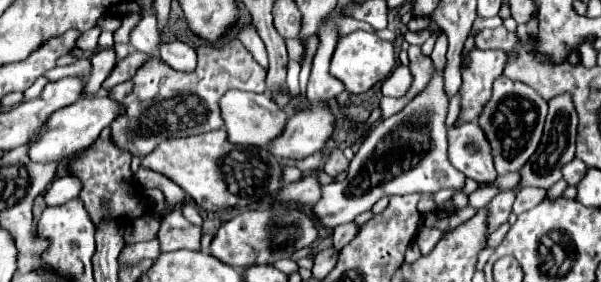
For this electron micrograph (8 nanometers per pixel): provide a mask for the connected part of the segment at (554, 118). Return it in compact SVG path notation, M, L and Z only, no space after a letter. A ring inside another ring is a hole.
M562 94L558 98L552 98L550 102L550 110L546 116L546 126L544 126L544 136L542 142L538 146L538 150L534 152L534 156L526 162L526 166L522 166L520 174L522 174L522 184L524 186L540 186L540 188L550 188L554 182L558 182L562 178L562 166L570 160L574 160L574 150L576 150L576 126L578 126L578 116L574 110L574 104L570 102L568 94Z

